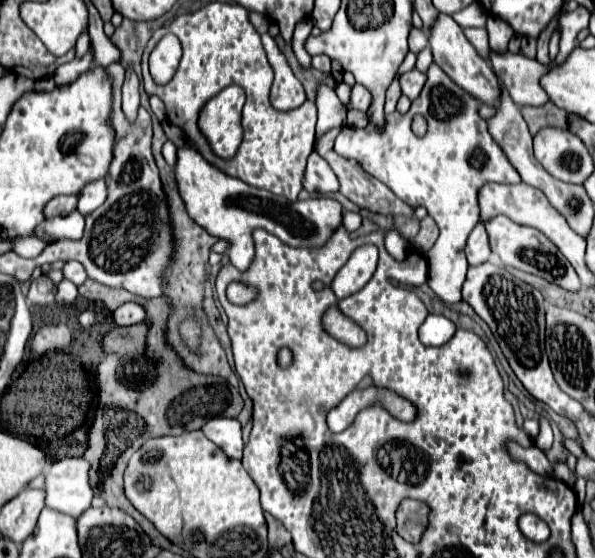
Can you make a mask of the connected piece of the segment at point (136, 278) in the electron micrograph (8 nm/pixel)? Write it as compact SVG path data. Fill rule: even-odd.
M114 63L106 67L112 87L112 113L110 123L114 127L114 157L106 175L108 197L92 213L86 215L86 233L80 241L58 241L48 245L36 259L36 267L54 261L76 259L84 265L88 279L102 283L106 287L124 287L138 297L160 297L164 289L164 267L170 263L172 255L172 231L170 215L166 205L166 195L158 177L158 167L154 163L150 141L152 141L152 119L150 113L140 109L138 119L128 123L121 109L121 89L124 83L124 67Z

